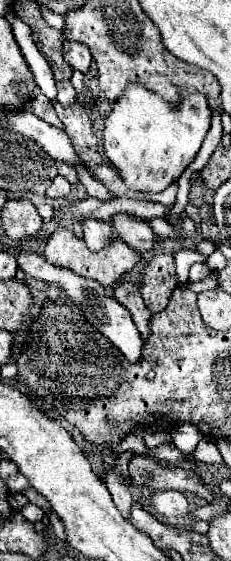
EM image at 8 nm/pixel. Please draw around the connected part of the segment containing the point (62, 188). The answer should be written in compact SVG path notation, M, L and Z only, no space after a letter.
M57 176L57 180L53 180L53 186L47 190L47 196L61 198L61 194L69 194L69 190L71 190L71 184L63 176Z

